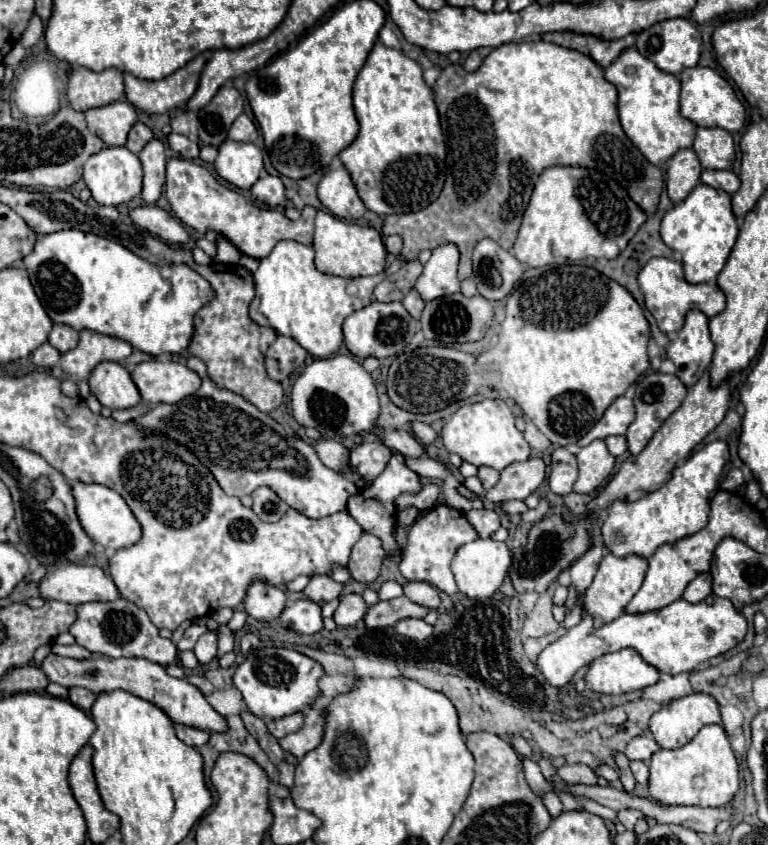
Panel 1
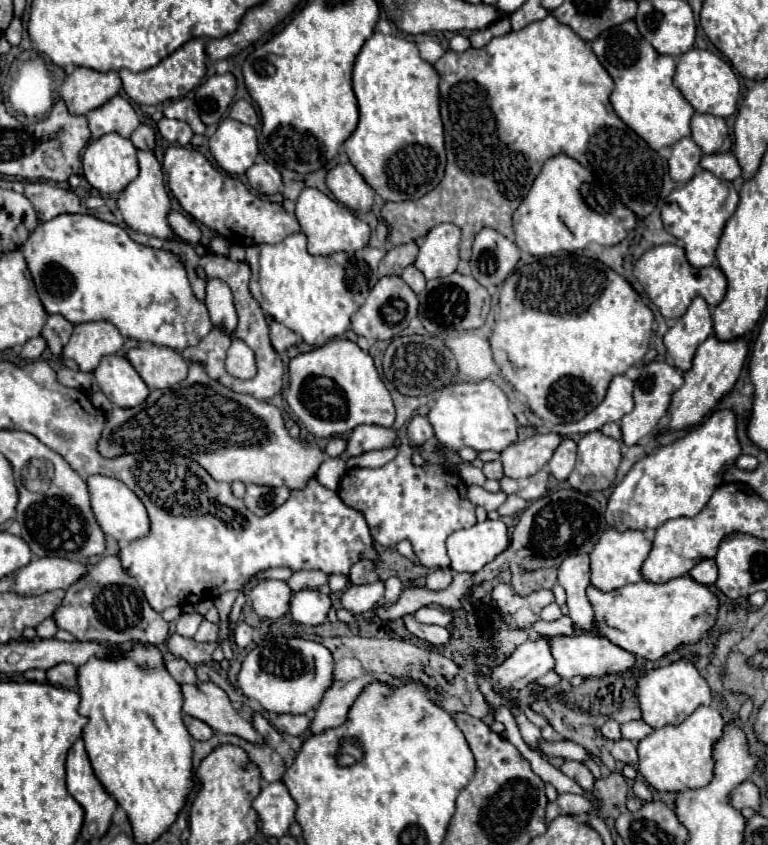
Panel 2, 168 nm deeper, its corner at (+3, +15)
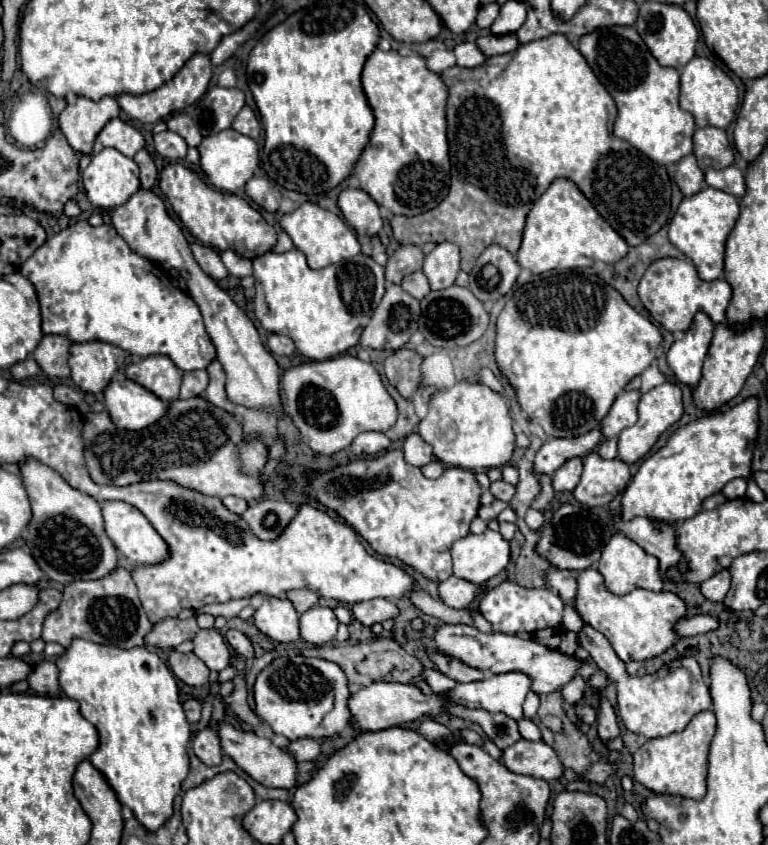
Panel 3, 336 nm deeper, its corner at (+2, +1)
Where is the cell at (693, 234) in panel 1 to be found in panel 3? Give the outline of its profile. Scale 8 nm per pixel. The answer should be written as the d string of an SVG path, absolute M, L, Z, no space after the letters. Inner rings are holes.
M705 187L703 191L685 197L681 201L677 213L669 221L669 241L693 261L701 279L715 281L723 275L725 239L733 229L737 217L739 217L739 201L733 195L713 187Z

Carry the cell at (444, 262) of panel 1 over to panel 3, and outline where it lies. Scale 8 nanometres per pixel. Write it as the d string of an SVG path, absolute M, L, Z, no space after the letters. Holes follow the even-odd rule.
M439 243L423 261L423 273L433 291L451 287L459 273L459 247L455 243Z

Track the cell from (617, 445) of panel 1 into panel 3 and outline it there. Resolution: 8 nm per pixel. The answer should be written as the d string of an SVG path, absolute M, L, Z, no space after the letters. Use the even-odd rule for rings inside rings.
M617 437L613 439L603 439L597 453L603 457L603 459L615 459L617 457Z

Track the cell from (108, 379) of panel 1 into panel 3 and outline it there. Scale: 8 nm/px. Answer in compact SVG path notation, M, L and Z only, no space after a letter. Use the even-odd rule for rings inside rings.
M113 379L103 391L109 417L119 429L139 431L163 417L167 403L131 379Z

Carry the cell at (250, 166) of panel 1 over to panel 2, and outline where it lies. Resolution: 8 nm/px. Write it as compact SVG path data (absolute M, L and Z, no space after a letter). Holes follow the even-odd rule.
M230 117L220 121L216 133L208 139L208 147L212 157L216 159L216 163L230 175L242 175L246 173L246 169L255 162L258 155L258 135L254 131L254 127L244 125L240 121L232 121Z

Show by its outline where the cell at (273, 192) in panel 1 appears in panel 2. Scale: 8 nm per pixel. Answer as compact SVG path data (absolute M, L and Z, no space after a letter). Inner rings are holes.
M260 161L260 163L254 163L248 171L248 181L250 185L260 191L260 193L266 193L266 195L274 195L280 191L282 187L282 177L278 173L278 167L271 161Z

